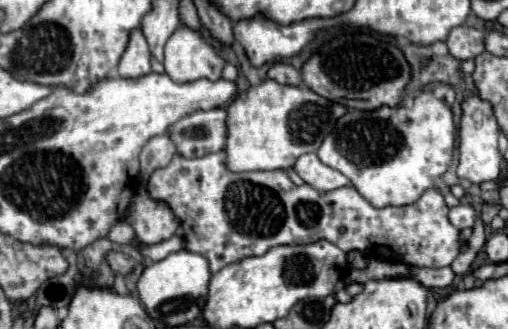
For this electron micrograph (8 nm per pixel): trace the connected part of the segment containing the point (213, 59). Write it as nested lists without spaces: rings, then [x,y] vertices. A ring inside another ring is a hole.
[[[180,27],[164,47],[164,67],[166,75],[176,83],[192,83],[196,79],[216,81],[222,75],[224,59],[202,33]]]

